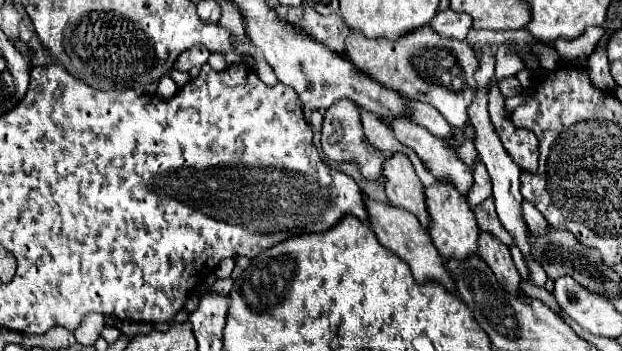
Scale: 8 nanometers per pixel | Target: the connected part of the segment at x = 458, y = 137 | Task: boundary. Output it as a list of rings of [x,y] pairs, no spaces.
[[[466,123],[466,127],[462,127],[462,129],[454,129],[454,133],[452,133],[452,137],[448,137],[448,139],[442,139],[444,141],[444,145],[448,145],[450,149],[458,149],[464,141],[476,141],[476,133],[474,133],[474,127],[472,127],[472,123]]]

